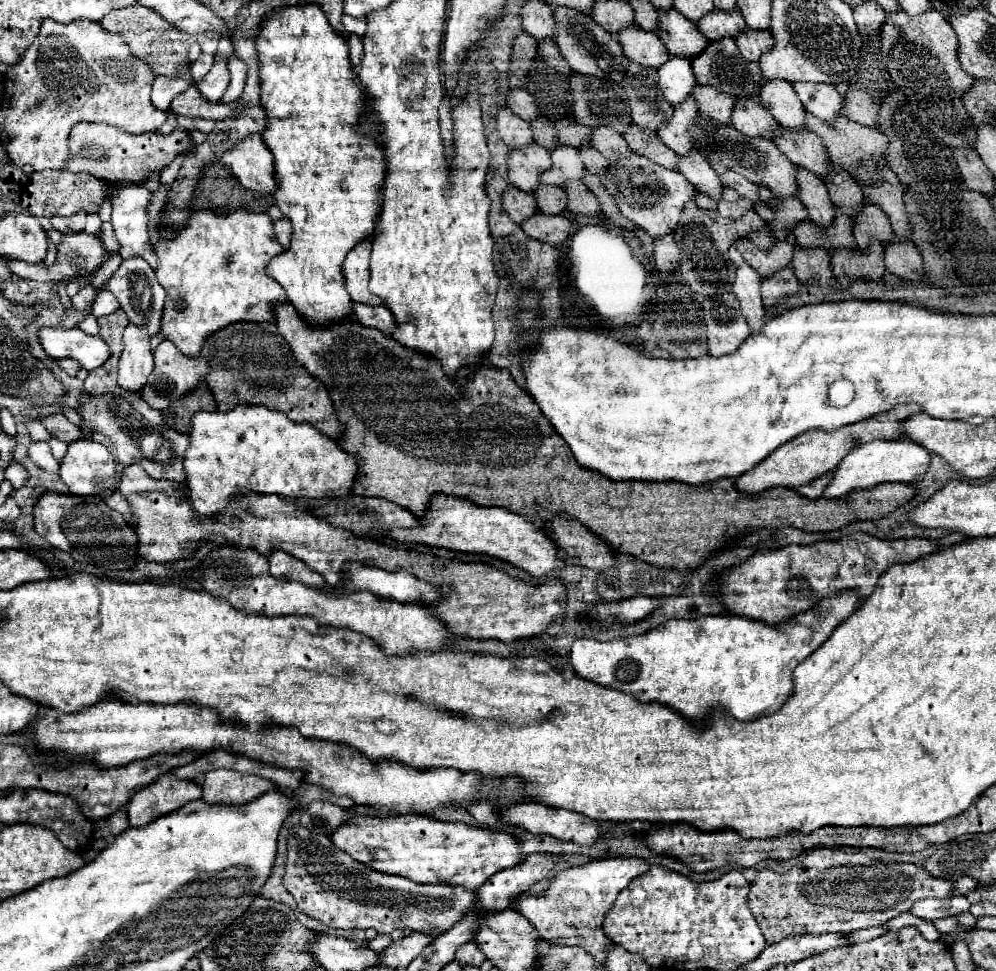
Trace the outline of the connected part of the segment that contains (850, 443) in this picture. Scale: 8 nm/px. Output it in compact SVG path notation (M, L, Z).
M901 405L901 407L893 407L881 415L873 415L873 419L863 419L861 423L851 423L845 425L837 431L805 431L805 435L799 435L797 439L791 439L789 443L781 445L773 455L769 455L769 459L763 459L761 463L757 463L757 467L745 475L739 475L735 479L735 487L743 493L761 493L765 489L771 487L789 487L795 489L799 485L811 483L813 479L825 475L827 471L833 471L841 459L855 447L875 441L875 439L901 439L901 431L897 431L897 423L907 419L909 415L919 413L921 407L917 405Z

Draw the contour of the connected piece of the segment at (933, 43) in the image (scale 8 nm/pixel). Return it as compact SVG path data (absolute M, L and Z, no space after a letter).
M933 7L917 17L909 17L901 9L889 11L879 31L879 39L881 55L887 59L891 79L911 103L919 103L919 119L923 125L949 147L973 147L973 123L961 105L961 97L973 79L957 63L957 35L947 19Z

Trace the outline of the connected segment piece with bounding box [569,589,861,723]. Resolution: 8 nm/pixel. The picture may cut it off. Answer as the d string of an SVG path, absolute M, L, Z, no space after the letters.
M845 589L837 595L821 599L813 609L803 611L801 615L793 615L787 621L781 621L781 625L767 625L763 621L743 619L737 615L705 615L693 621L669 619L661 627L625 639L575 639L569 659L579 677L603 687L613 687L617 691L629 693L641 703L665 703L693 723L705 721L705 717L711 715L709 709L717 705L725 707L725 711L731 717L739 721L749 721L753 717L775 713L785 703L785 699L793 691L793 669L803 659L807 659L819 645L823 645L833 633L833 629L857 611L859 603L861 597L857 595L857 589Z

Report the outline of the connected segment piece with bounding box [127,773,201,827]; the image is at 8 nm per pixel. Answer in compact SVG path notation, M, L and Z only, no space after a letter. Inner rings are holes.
M171 773L159 775L157 781L143 787L127 805L127 819L133 827L145 827L161 815L167 815L185 803L199 799L201 787L187 779L177 779Z

